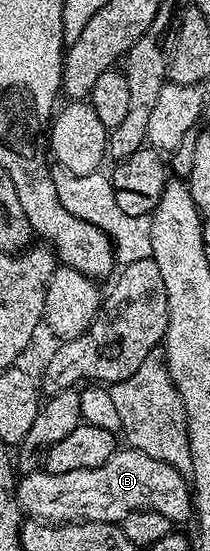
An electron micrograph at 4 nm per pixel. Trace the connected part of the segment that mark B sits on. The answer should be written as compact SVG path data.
M121 447L102 466L90 470L66 470L66 474L50 474L32 470L21 475L16 486L20 511L33 520L50 524L71 524L93 520L114 524L134 510L158 510L165 518L180 522L193 515L194 493L185 473L142 454L137 448Z

